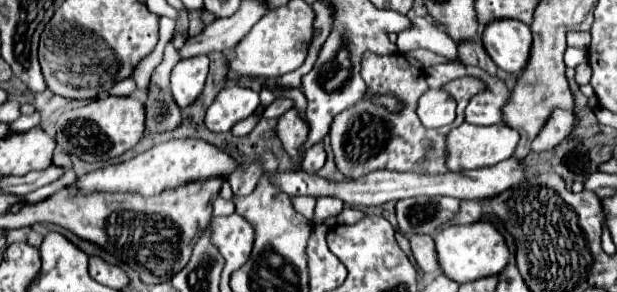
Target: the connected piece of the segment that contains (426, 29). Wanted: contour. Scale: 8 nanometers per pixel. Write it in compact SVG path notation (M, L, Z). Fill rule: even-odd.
M415 17L413 27L407 31L401 31L397 35L395 45L399 45L401 53L413 51L413 49L429 49L437 55L445 55L449 59L457 57L457 45L455 41L441 29L437 29L427 17Z

